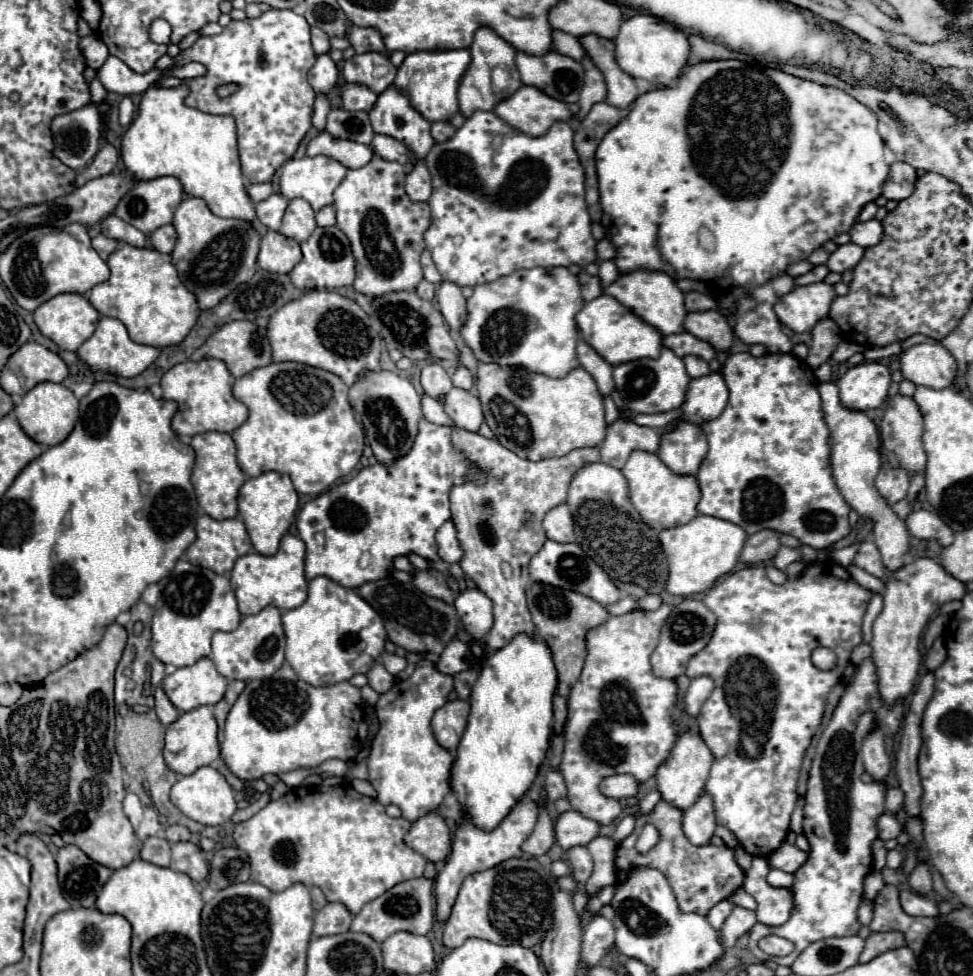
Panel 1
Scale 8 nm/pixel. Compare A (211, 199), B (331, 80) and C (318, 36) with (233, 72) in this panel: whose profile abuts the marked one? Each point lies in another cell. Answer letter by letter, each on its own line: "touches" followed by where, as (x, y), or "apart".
A: touches (211, 114)
B: touches (308, 79)
C: touches (311, 43)

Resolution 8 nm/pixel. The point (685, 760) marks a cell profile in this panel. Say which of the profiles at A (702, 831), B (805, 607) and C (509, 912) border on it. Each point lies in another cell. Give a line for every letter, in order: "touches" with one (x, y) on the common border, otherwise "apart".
A: touches (694, 803)
B: touches (711, 762)
C: apart

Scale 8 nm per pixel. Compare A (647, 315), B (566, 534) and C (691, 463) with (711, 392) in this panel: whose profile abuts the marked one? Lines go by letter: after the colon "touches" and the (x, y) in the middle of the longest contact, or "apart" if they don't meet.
A: apart
B: apart
C: touches (677, 424)

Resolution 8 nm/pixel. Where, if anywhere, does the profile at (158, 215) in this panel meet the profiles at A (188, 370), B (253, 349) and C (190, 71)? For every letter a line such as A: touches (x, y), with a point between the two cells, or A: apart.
A: apart
B: apart
C: apart

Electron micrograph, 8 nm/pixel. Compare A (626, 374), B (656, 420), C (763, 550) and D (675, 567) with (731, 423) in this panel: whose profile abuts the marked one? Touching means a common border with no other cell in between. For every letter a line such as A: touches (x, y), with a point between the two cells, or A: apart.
A: apart
B: apart
C: touches (764, 529)
D: touches (726, 520)

